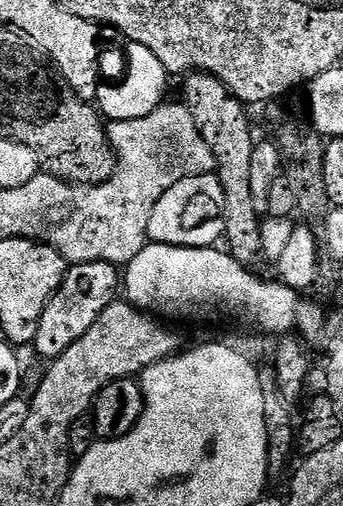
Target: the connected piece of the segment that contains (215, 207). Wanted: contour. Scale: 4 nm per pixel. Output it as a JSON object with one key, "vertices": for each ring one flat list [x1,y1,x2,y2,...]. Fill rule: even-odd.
{"vertices":[[212,174,185,178,173,186,153,206,153,218,149,218,148,241,156,244,172,244,186,248,209,248,218,245,223,240,223,227,225,218,225,194,221,194,219,177]]}

